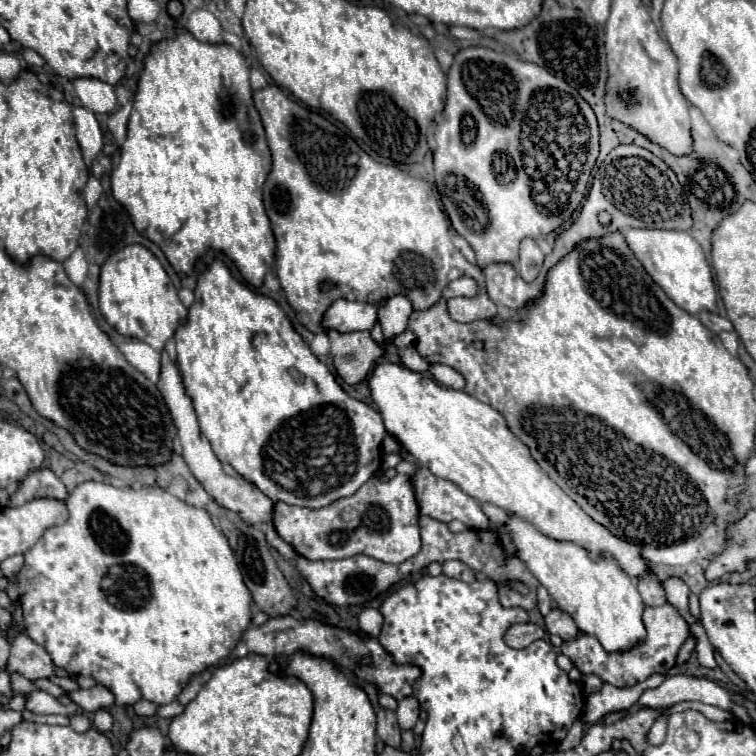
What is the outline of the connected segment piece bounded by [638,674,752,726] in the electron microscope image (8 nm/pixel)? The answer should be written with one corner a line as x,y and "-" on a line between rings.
688,674
668,676
658,688
644,690
638,704
646,708
668,708
686,700
718,706
722,710
732,712
740,722
752,726
752,718
748,710
740,706
738,702
734,702
730,690
722,688
718,682
710,678
698,678
698,676
688,676

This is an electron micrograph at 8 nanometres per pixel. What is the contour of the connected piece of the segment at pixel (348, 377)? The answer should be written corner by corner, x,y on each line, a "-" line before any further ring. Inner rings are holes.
328,330
330,352
338,376
348,384
358,384
368,376
372,366
386,354
384,346
378,344
370,332
348,332
340,334

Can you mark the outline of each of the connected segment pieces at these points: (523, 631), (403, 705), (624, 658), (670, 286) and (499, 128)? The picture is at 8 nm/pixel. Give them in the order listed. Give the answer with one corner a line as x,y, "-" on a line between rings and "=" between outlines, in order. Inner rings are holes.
528,622
528,624
514,624
514,626
510,626
510,628
506,630
504,642
506,642
510,648
526,648
526,646
530,646
534,640
544,638
544,636
546,636
546,632
544,632
540,626
532,624
532,622
=
414,696
404,698
404,700
398,704
396,714
398,714
398,726
400,726
402,730
412,730
414,724
416,724
416,720
418,720
418,714
420,714
420,704
418,704
418,700
416,700
=
666,602
666,606
646,606
644,614
642,614
642,622
646,626
646,638
642,642
634,644
630,650
606,652
594,636
578,632
576,640
562,642
560,652
566,654
582,674
596,674
602,682
618,686
618,688
634,686
636,682
644,682
652,674
666,674
674,666
680,646
690,636
688,622
668,602
=
628,228
624,232
630,250
642,262
652,280
678,304
682,310
690,314
698,314
702,310
716,310
716,288
712,280
710,266
702,252
702,246
694,242
694,238
684,230
650,230
650,228
=
482,46
464,48
454,56
454,62
448,70
448,86
450,92
442,110
442,120
436,124
434,132
434,178
442,178
438,188
442,204
454,230
464,236
476,252
480,268
492,262
518,264
518,244
522,238
544,238
562,224
562,218
566,222
572,216
576,210
576,198
584,200
588,178
598,158
596,116
592,110
590,114
582,114
584,98
572,86
570,90
558,90
564,86
564,82
558,82
558,78
548,70
542,70
542,66
534,66
534,62
526,62
-
578,122
586,122
586,134
582,134
582,126
578,126
-
444,174
458,174
464,178
444,178

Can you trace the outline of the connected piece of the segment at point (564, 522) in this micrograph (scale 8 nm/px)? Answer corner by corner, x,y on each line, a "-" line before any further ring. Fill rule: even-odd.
388,362
374,366
372,376
368,378
368,388
370,388
372,400
378,406
378,412
382,414
388,434
400,442
404,452
408,452
408,456
414,462
428,468
434,476
454,482
478,502
492,502
506,512
518,514
520,518
532,522
542,534
554,540
568,540
568,542
580,544
592,556
598,556
600,552
612,554
630,578
640,578
642,574
648,574
648,564
640,556
638,546
624,542
616,538
614,534
610,534
610,530
606,530
602,524
596,524
572,498
568,498
560,490
560,486
554,484
544,474
544,470
532,460
528,448
508,430
502,414
496,412
492,406
482,404
480,400
472,398
470,394
462,390
442,388
438,382
434,382
434,378
430,378
428,372
414,372
406,366
388,364

